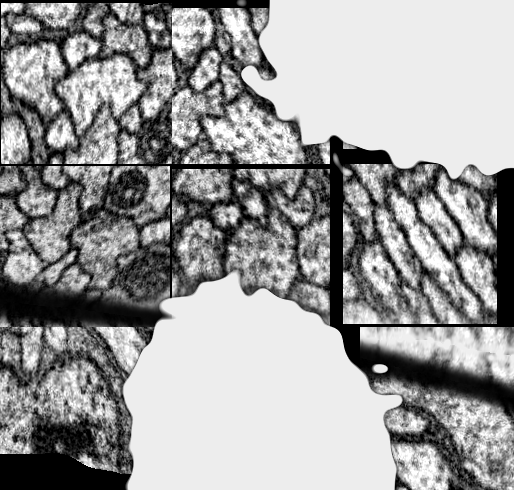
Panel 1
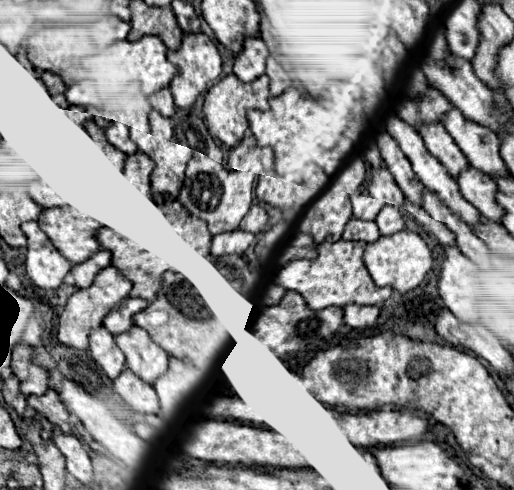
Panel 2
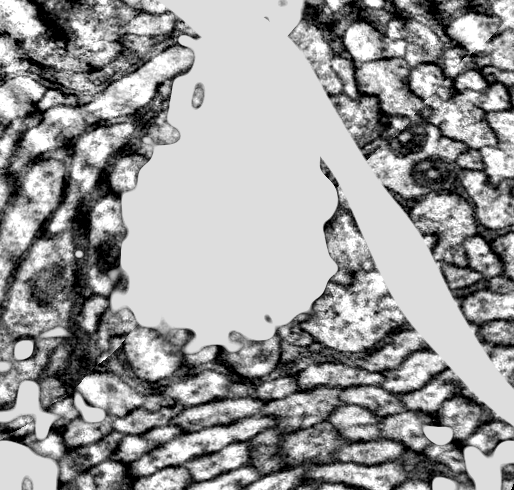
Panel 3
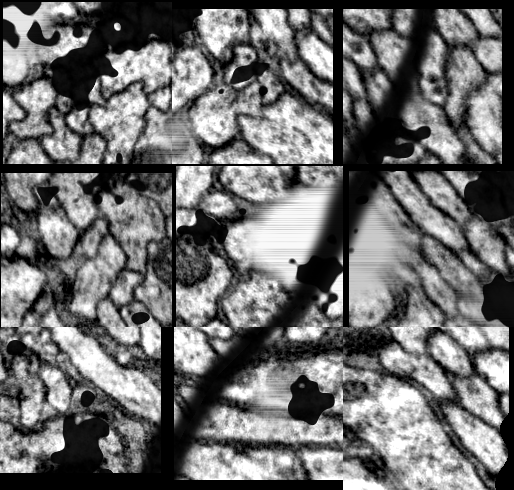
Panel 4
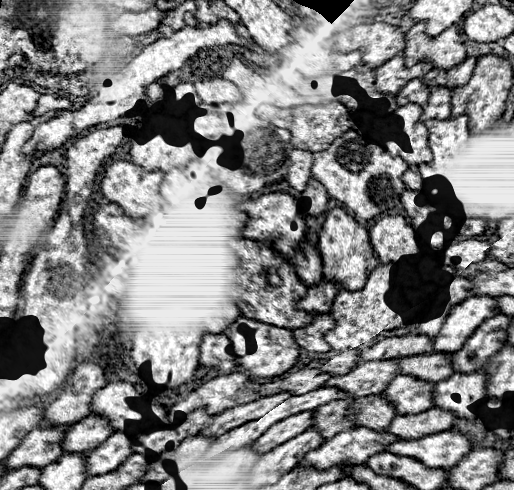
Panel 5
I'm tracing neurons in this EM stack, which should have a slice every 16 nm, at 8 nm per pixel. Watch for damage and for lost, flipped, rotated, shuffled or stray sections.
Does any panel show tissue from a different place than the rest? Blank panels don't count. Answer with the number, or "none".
none

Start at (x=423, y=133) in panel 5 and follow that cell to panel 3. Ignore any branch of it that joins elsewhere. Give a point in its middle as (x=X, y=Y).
(x=460, y=119)

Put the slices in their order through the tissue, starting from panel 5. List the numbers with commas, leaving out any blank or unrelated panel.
5, 4, 2, 1, 3

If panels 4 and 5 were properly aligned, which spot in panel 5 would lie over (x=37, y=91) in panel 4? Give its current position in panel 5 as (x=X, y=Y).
(x=453, y=49)

